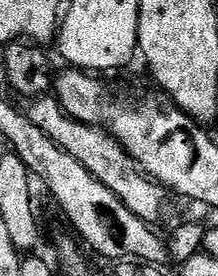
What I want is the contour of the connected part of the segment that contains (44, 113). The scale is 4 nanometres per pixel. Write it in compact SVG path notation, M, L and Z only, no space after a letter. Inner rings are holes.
M44 97L30 100L25 114L37 129L45 133L46 137L57 144L69 156L76 158L102 185L107 186L113 194L125 203L146 223L158 224L163 215L163 206L167 203L168 192L162 183L156 183L141 168L139 163L110 135L106 135L99 127L90 127L65 113L58 99ZM167 194L167 195L166 195Z

